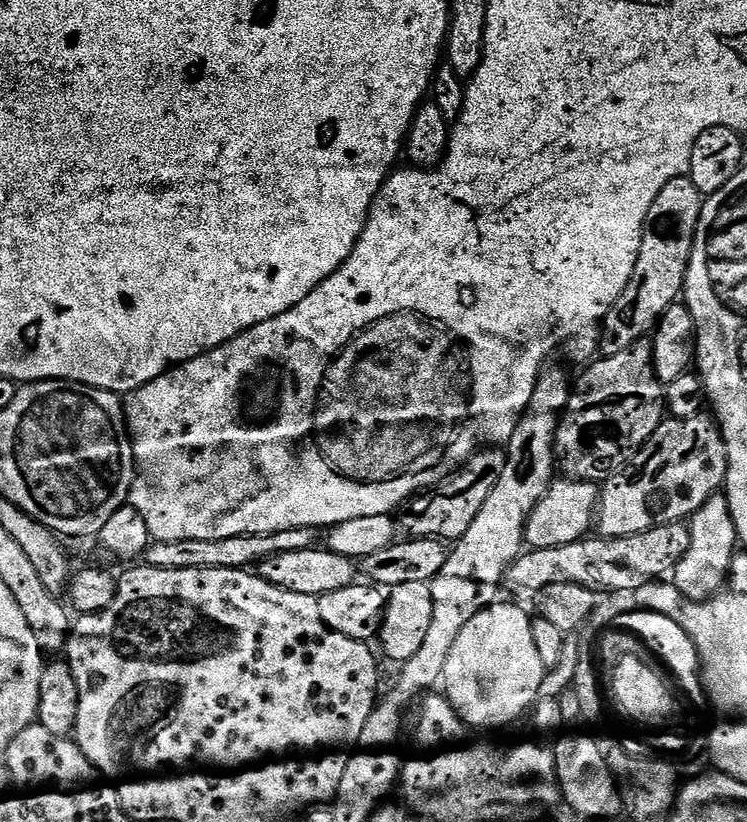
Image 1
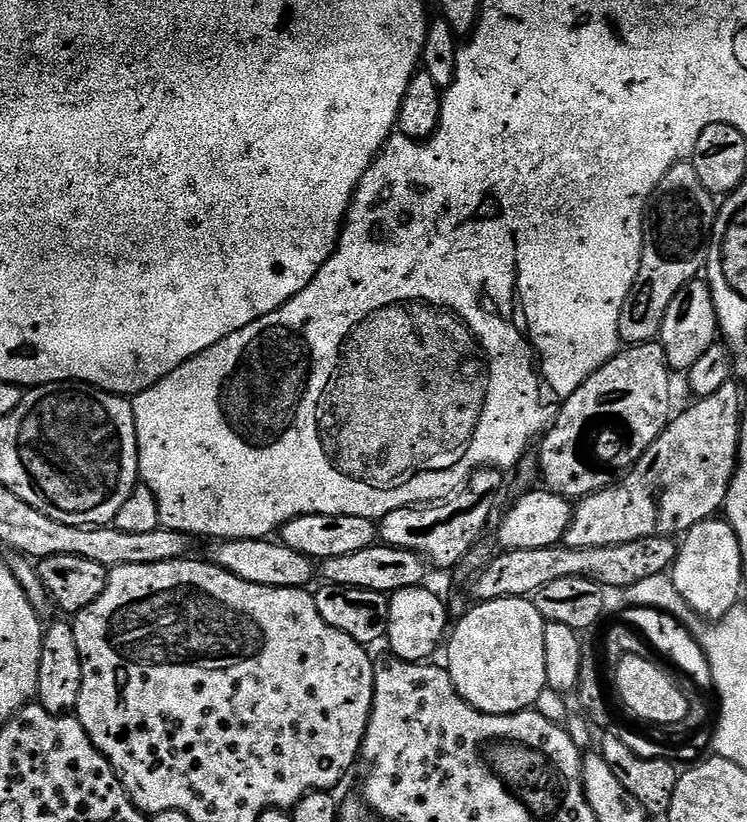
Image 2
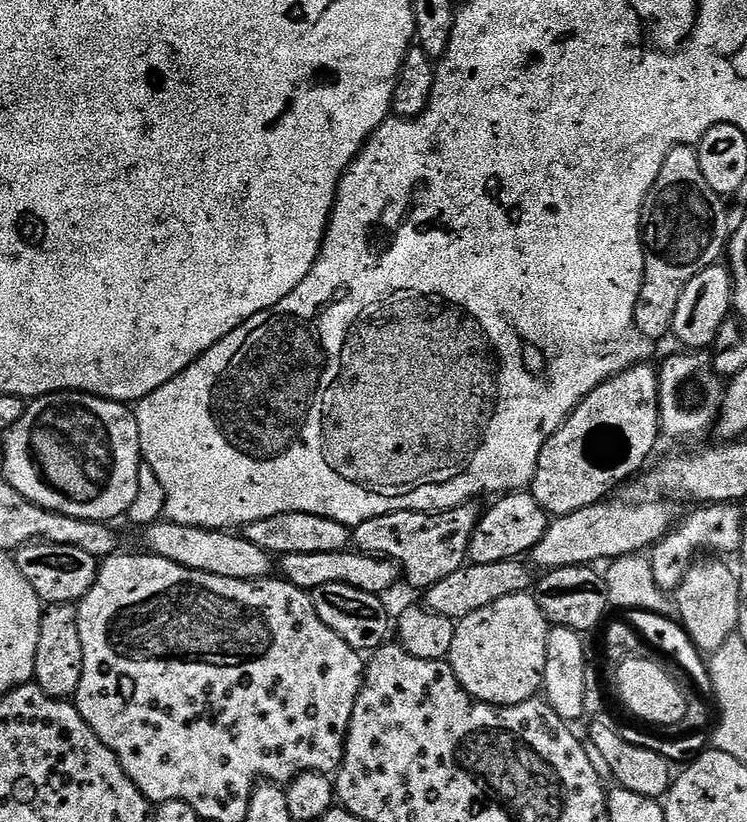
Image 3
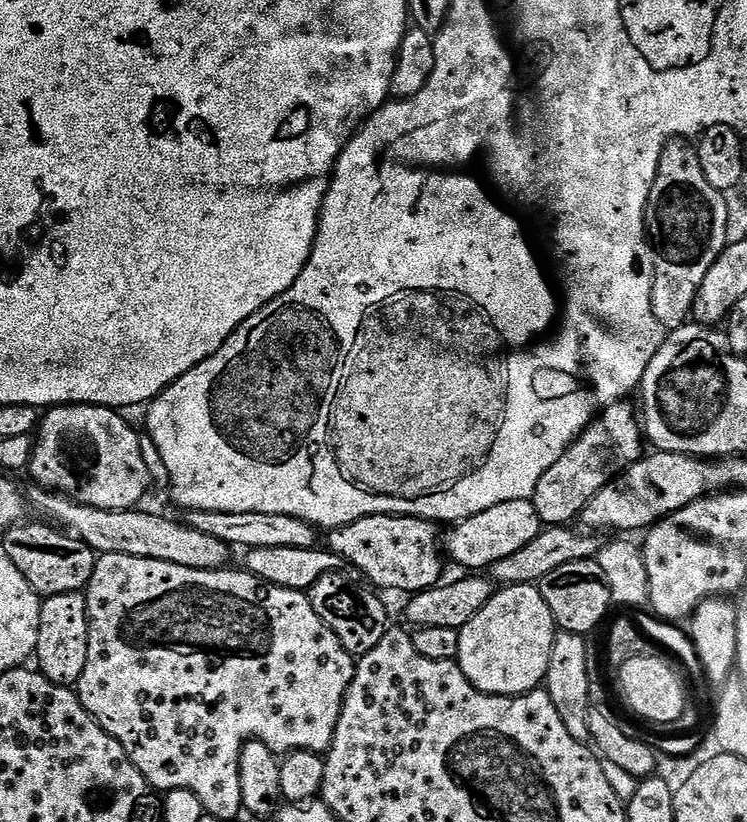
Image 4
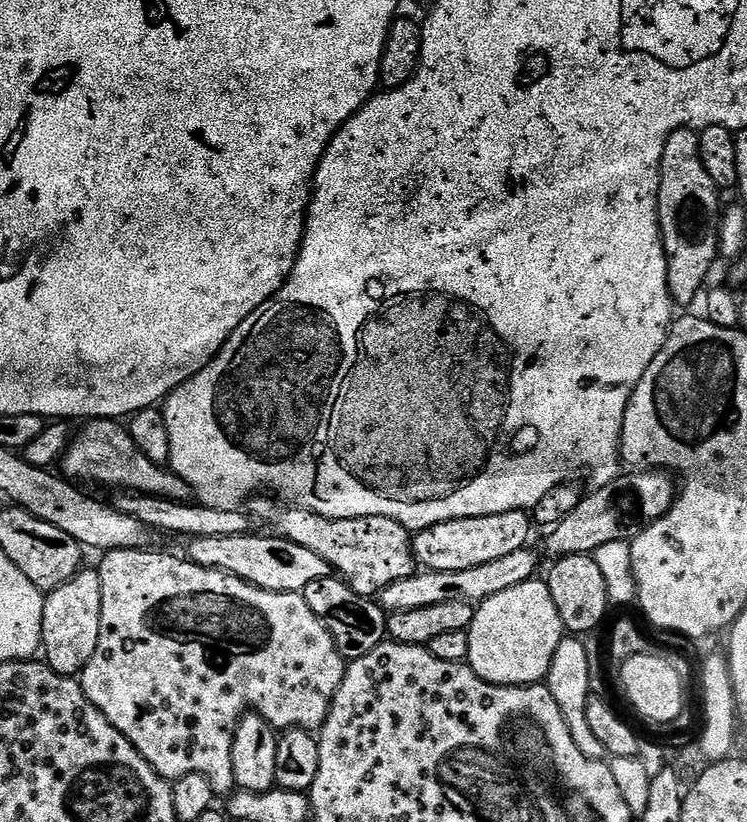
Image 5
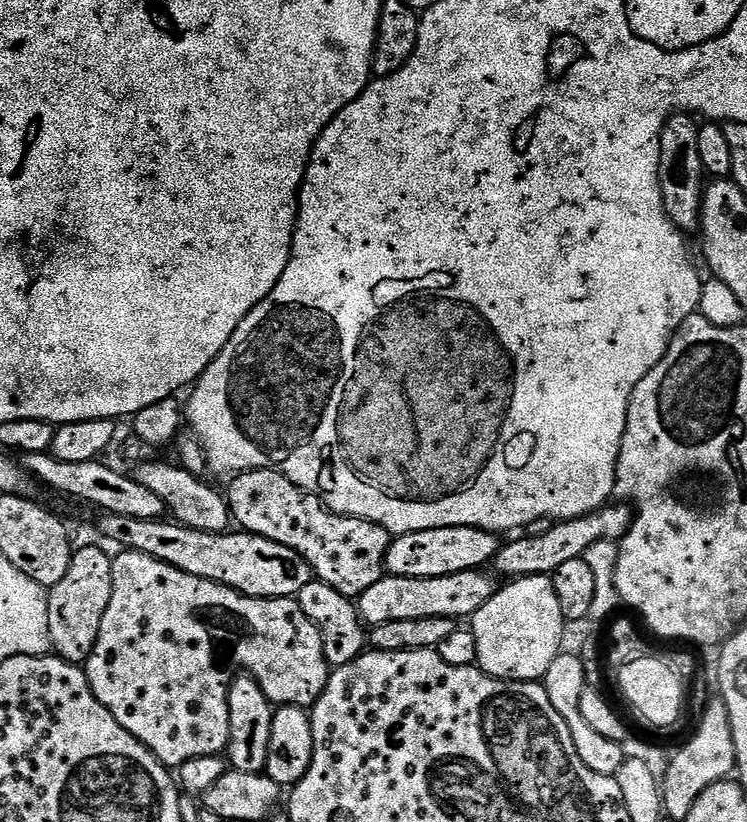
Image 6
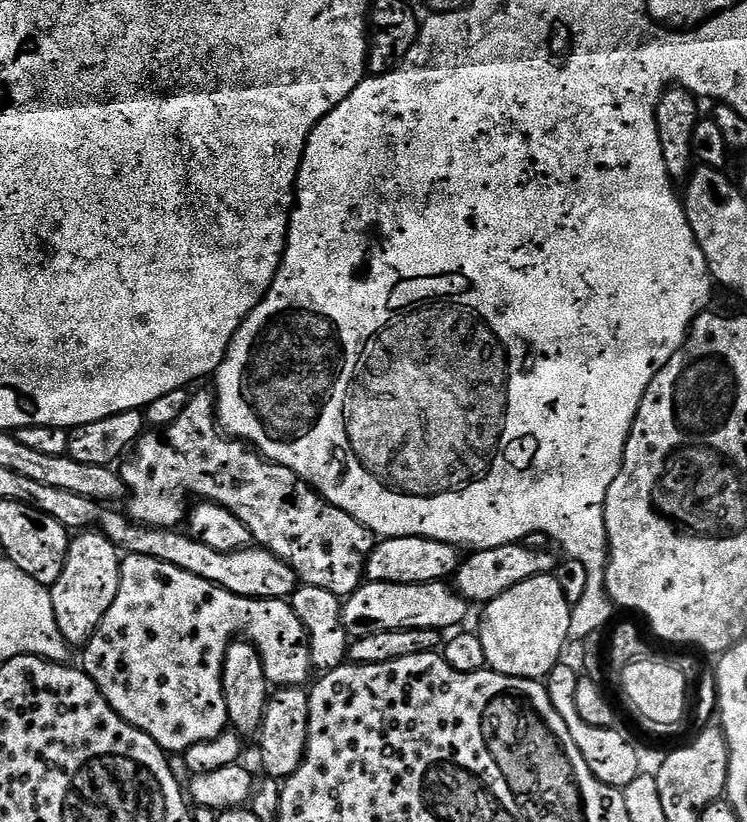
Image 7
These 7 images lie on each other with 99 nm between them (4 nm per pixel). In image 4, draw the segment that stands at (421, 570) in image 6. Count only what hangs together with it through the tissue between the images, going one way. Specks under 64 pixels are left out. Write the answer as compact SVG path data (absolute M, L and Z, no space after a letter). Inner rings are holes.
M515 500L514 502L502 502L498 506L490 506L490 510L482 510L482 514L474 514L470 518L466 518L465 520L459 521L455 525L456 528L452 533L447 533L446 536L446 556L449 561L452 560L456 564L461 564L462 567L468 568L464 570L488 570L491 569L491 566L494 562L502 562L502 558L510 558L510 554L516 553L517 550L522 550L522 546L526 546L530 542L534 542L534 538L539 532L542 531L542 525L540 519L538 518L538 510L534 510L534 506L532 505L531 500Z

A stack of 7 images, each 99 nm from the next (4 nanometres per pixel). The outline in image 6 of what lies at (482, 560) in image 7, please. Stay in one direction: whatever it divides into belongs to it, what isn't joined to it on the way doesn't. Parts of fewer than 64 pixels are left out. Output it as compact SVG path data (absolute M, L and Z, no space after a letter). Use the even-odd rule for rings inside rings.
M609 502L603 508L573 520L561 520L553 523L552 528L546 530L546 534L538 534L537 536L520 534L512 538L517 538L517 540L512 540L509 544L508 541L501 543L499 550L496 551L496 557L491 563L495 575L500 578L503 576L508 576L504 578L551 577L552 573L558 570L558 566L581 559L586 554L586 550L590 550L590 546L594 546L594 542L602 542L603 540L619 542L623 540L632 525L634 512L627 503L624 503L625 505L616 503Z

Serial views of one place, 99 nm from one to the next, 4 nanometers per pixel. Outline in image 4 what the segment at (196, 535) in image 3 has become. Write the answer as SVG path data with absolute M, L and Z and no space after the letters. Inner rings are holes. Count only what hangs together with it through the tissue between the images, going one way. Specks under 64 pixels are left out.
M32 486L32 489L27 489L26 500L27 503L31 505L31 507L33 504L33 506L36 507L42 515L49 516L49 518L44 518L47 518L49 521L57 520L57 522L52 522L55 522L57 525L59 525L61 529L67 530L69 533L71 533L71 535L75 536L76 539L81 540L86 546L90 546L91 548L93 548L94 551L98 554L126 554L127 556L133 556L134 558L150 558L151 560L157 560L158 562L174 562L174 566L186 566L187 568L193 568L194 570L210 570L211 572L224 570L229 567L229 545L218 542L218 538L210 538L210 534L202 534L200 530L194 530L189 526L189 524L185 524L179 519L176 519L177 521L167 520L167 518L164 516L155 516L155 514L152 512L140 512L141 510L137 510L136 508L127 508L126 510L102 510L101 508L95 508L94 506L86 506L85 504L80 504L78 501L72 500L68 496L62 496L58 492L50 492L48 491L48 489L39 486Z

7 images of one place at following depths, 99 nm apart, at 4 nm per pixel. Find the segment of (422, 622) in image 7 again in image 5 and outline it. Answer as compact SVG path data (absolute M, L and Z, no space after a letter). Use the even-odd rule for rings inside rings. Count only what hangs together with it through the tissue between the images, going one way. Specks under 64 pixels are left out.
M528 546L519 548L514 554L506 554L506 558L482 562L482 566L470 566L470 570L417 571L415 576L402 578L402 582L383 588L378 603L388 614L422 610L422 606L438 606L438 602L466 602L478 606L484 600L494 598L494 594L502 594L502 590L510 590L510 586L518 586L537 575L536 556L530 549Z

